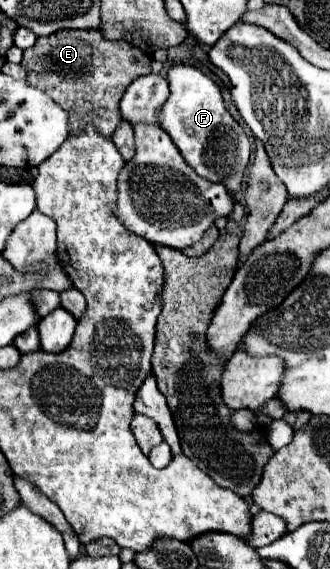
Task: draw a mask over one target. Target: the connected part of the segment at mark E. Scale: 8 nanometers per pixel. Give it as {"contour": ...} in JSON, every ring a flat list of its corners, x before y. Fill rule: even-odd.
{"contour":[[66,29,38,37,36,45,24,51,22,67,28,71,30,85,44,89,68,111,72,131,92,123,102,135,110,137,122,119,118,103,136,77,150,73,150,57,126,41,108,41,94,29]]}

